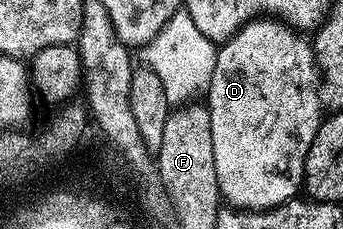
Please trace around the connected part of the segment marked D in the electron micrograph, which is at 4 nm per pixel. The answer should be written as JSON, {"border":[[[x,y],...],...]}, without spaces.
{"border":[[[259,16],[253,22],[247,22],[226,42],[218,46],[218,59],[216,60],[216,72],[212,72],[212,80],[208,91],[208,105],[210,107],[210,119],[212,120],[212,157],[216,160],[216,184],[218,193],[226,198],[231,207],[240,210],[273,210],[275,206],[283,206],[285,202],[297,199],[304,183],[304,164],[308,160],[308,152],[316,140],[318,131],[322,129],[324,113],[324,98],[320,93],[320,73],[318,64],[314,59],[314,47],[311,39],[305,33],[299,32],[293,26],[273,17]]]}

